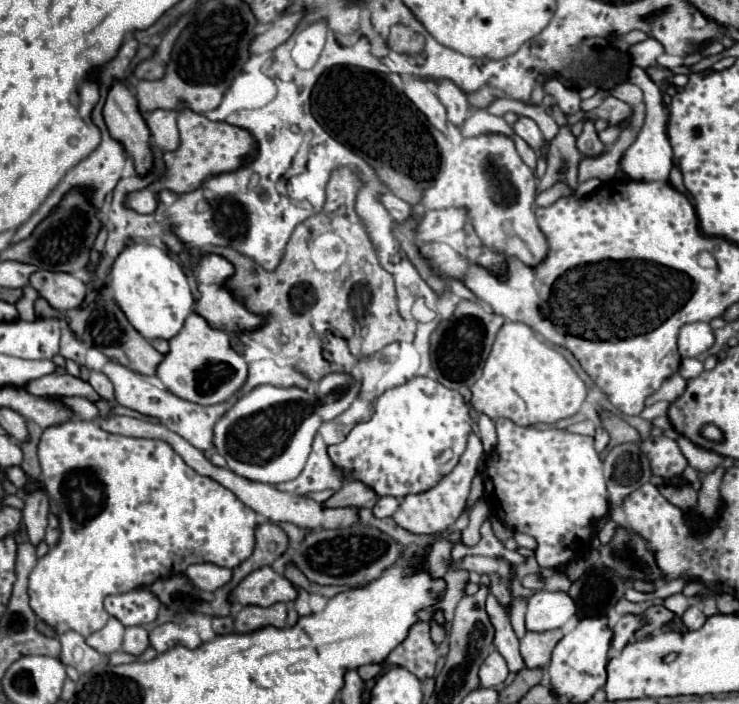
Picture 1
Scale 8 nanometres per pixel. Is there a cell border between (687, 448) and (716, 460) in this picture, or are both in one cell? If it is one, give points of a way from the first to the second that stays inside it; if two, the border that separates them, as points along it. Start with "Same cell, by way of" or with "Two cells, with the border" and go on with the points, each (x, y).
Same cell, by way of (701, 461)

